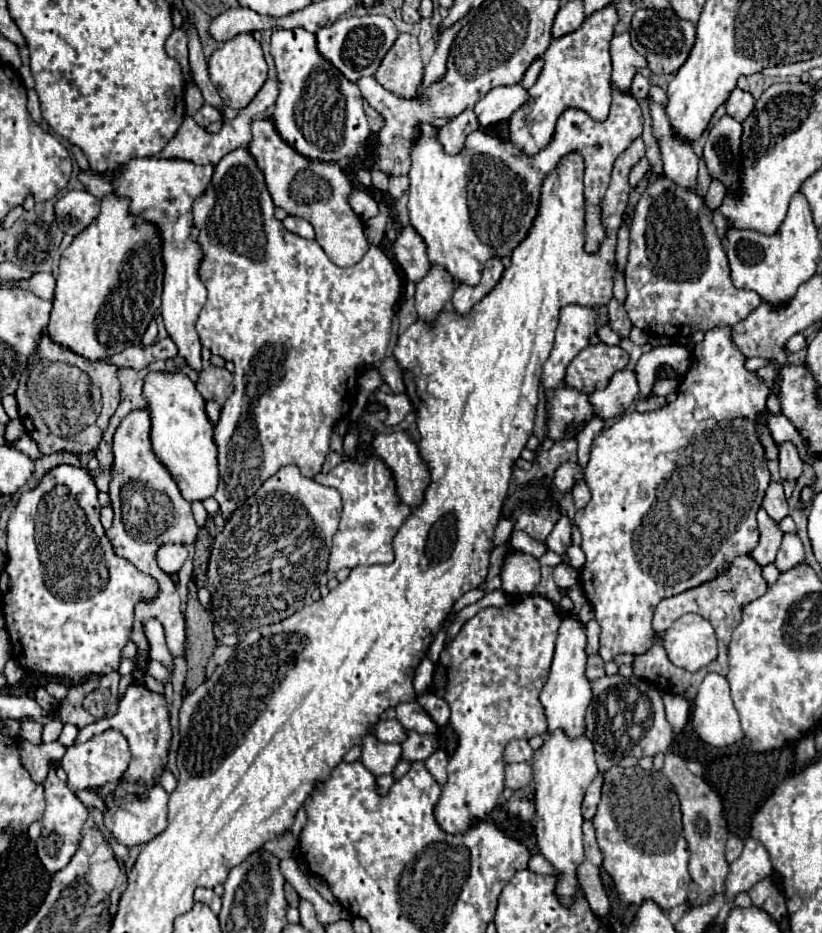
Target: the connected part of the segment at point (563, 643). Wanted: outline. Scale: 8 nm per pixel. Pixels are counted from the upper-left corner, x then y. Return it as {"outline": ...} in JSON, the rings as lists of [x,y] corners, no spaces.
{"outline":[[[565,616],[561,620],[559,638],[555,646],[555,658],[549,670],[549,678],[539,694],[539,700],[545,710],[547,726],[549,726],[547,734],[553,734],[555,730],[563,730],[567,738],[575,740],[585,730],[585,710],[587,710],[587,704],[591,702],[591,686],[585,678],[585,662],[587,662],[585,644],[587,640],[585,640],[583,624],[579,620],[573,620],[571,616]]]}

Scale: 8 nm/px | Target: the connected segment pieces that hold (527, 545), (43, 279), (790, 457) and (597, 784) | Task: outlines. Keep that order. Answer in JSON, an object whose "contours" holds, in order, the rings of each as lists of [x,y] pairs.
{"contours":[[[[513,530],[510,537],[510,545],[516,550],[521,550],[526,554],[531,554],[539,559],[547,551],[544,543],[532,539],[524,531]]],[[[39,272],[39,274],[35,274],[35,276],[29,278],[29,280],[5,282],[5,284],[1,284],[1,286],[19,286],[19,288],[25,288],[25,290],[35,292],[37,296],[41,296],[41,298],[45,298],[45,300],[51,300],[51,298],[53,298],[53,288],[55,288],[55,278],[53,278],[53,274]]],[[[785,442],[779,446],[779,474],[781,480],[791,480],[797,482],[803,472],[803,462],[797,454],[797,448],[791,442]]],[[[599,772],[595,776],[595,780],[591,782],[591,786],[587,788],[587,796],[583,802],[583,818],[585,820],[593,820],[593,816],[597,814],[597,804],[601,800],[601,786],[603,786],[603,772]]]]}

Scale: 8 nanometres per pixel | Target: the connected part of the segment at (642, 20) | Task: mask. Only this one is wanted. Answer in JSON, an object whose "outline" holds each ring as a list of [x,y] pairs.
{"outline":[[[641,8],[635,12],[633,16],[633,22],[631,22],[631,44],[633,48],[647,58],[649,62],[649,68],[655,72],[655,74],[671,74],[671,72],[677,72],[693,44],[695,44],[695,26],[689,22],[689,20],[683,20],[679,18],[673,10],[665,8],[665,10],[655,10],[655,8]]]}

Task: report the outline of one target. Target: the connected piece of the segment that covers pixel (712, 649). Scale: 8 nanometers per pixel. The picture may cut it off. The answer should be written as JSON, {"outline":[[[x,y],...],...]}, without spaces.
{"outline":[[[688,613],[675,622],[663,636],[661,644],[669,660],[689,672],[697,672],[717,658],[717,636],[709,620]]]}

